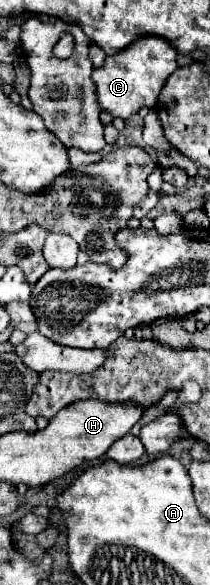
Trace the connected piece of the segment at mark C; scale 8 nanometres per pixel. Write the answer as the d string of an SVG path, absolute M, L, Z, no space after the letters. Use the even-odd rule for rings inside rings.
M157 35L137 37L129 47L105 59L103 67L93 71L93 81L97 85L97 99L103 111L109 111L113 117L129 119L143 105L153 107L157 103L159 91L169 79L169 75L177 69L177 49L171 47L167 39Z

